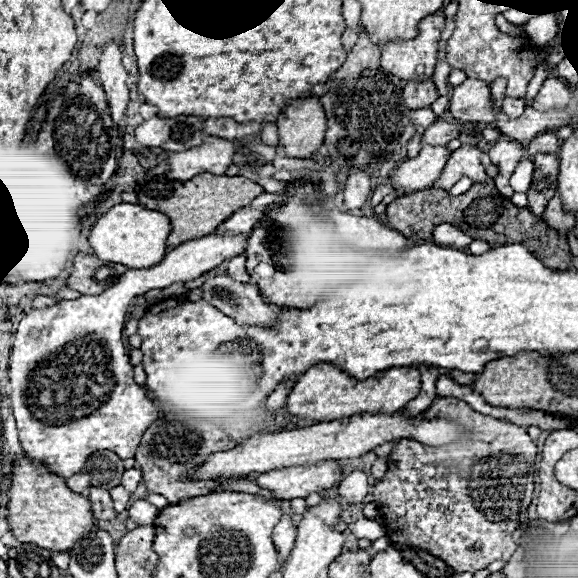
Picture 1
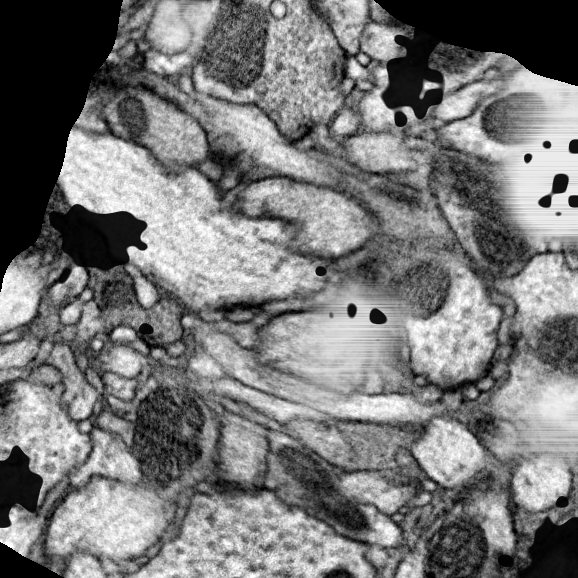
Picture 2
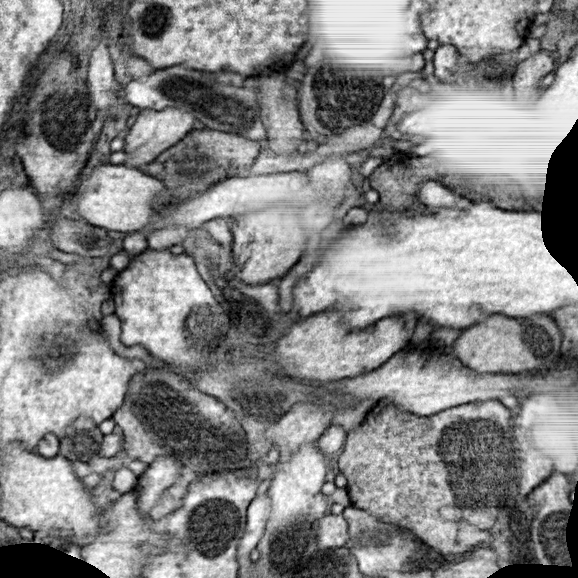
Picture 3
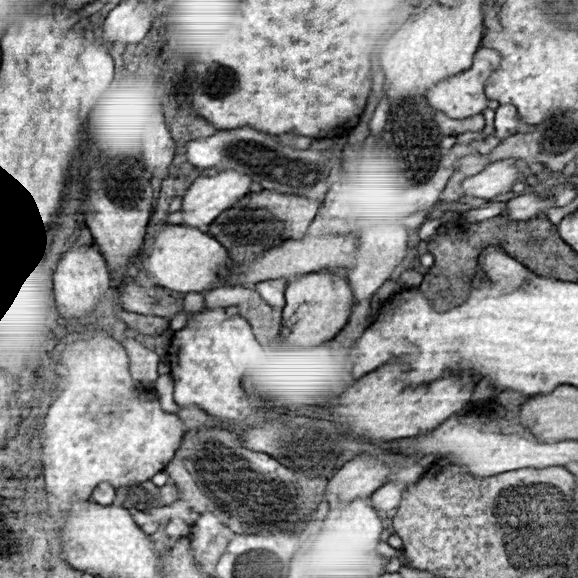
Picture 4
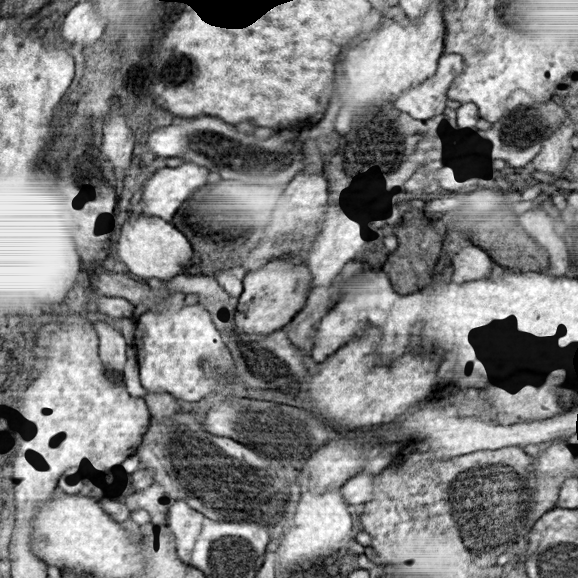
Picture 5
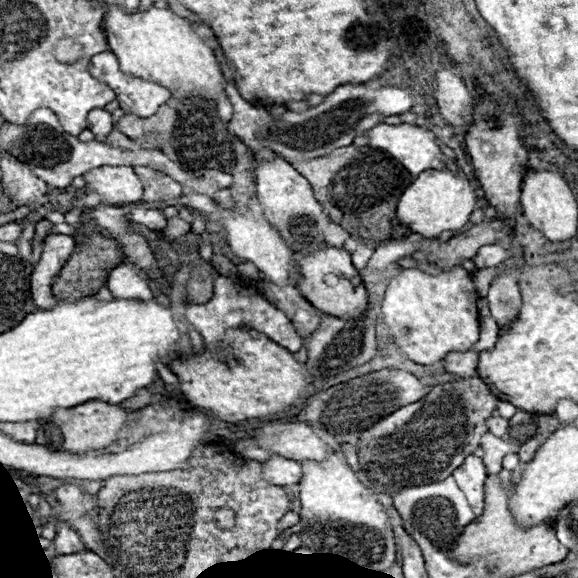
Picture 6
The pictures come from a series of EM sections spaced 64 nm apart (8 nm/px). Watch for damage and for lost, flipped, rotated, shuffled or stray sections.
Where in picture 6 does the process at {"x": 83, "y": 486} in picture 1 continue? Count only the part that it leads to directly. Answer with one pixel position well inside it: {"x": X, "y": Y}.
{"x": 566, "y": 409}

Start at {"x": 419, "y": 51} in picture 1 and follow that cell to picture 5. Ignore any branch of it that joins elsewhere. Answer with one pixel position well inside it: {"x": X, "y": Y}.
{"x": 424, "y": 101}

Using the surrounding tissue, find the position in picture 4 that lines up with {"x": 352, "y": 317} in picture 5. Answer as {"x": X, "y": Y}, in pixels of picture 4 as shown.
{"x": 390, "y": 337}

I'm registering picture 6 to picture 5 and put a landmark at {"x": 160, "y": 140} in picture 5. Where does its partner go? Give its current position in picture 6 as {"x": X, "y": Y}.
{"x": 403, "y": 96}

